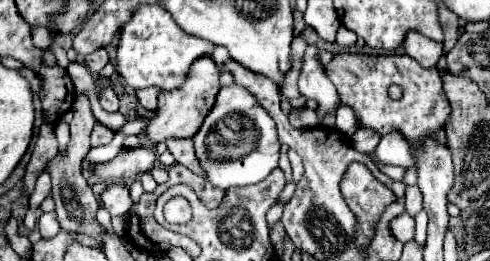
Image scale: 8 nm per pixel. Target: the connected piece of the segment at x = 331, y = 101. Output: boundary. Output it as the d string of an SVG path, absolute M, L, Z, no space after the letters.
M309 44L305 58L303 58L303 68L301 68L301 84L303 90L307 90L309 100L317 102L317 118L323 120L327 114L335 114L339 108L339 94L333 86L333 82L325 76L323 66L317 60L317 46Z

